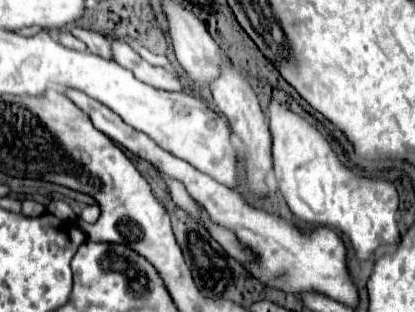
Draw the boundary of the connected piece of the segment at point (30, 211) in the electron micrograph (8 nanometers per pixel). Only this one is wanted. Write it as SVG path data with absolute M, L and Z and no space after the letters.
M26 199L22 201L22 213L28 215L28 217L40 217L44 211L46 211L44 205L40 205L34 200Z

